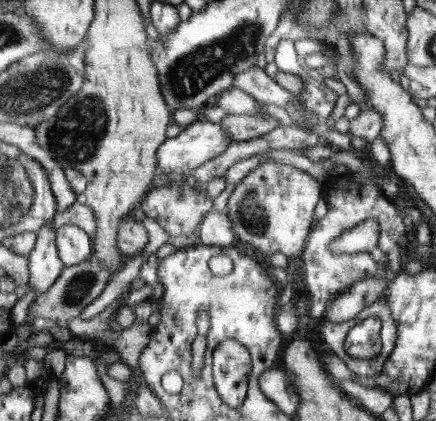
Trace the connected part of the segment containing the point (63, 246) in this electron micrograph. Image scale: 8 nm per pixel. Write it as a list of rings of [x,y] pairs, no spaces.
[[[63,225],[56,231],[56,244],[64,267],[71,267],[91,259],[92,239],[77,225]]]

